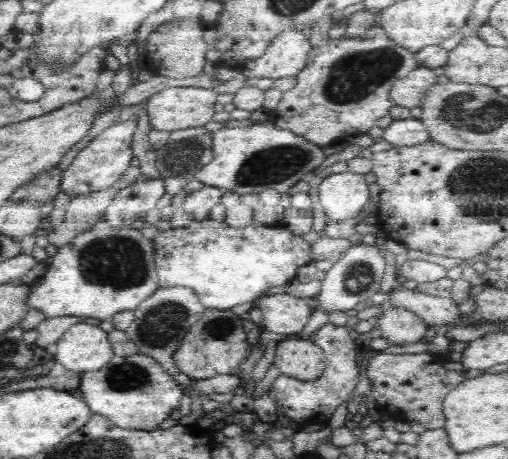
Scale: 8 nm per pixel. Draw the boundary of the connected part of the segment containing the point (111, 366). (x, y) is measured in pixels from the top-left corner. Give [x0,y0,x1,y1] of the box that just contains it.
[77,354,184,430]

